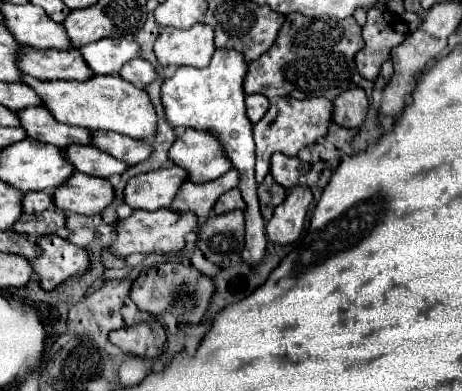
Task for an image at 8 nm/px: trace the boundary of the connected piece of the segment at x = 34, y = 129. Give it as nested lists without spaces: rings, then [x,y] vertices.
[[[43,105],[17,111],[17,117],[19,117],[21,127],[25,129],[29,139],[51,143],[51,145],[57,145],[59,149],[63,149],[71,143],[77,143],[77,145],[89,145],[91,143],[91,131],[89,129],[71,127],[71,125],[63,125],[63,123],[55,121]]]

